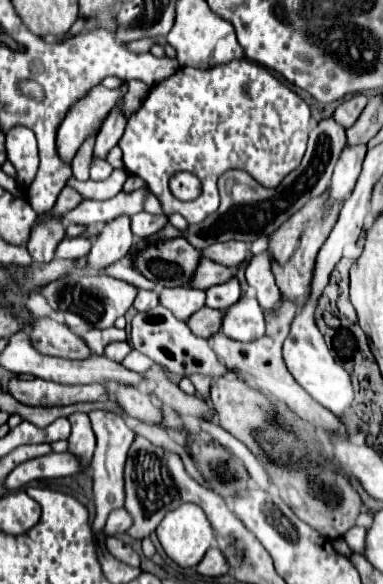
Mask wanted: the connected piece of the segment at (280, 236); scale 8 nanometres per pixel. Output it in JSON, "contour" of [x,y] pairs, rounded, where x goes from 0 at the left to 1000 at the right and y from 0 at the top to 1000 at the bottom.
{"contour":[[[843,336],[833,342],[817,342],[812,349],[796,349],[781,363],[770,363],[749,380],[739,380],[713,401],[702,401],[702,442],[708,442],[708,462],[718,473],[718,486],[734,500],[739,514],[765,514],[775,524],[791,524],[812,503],[812,476],[822,462],[822,442],[838,425],[838,418],[854,411],[885,356],[864,363],[854,373],[854,384],[833,384],[833,349],[843,349]]]}

